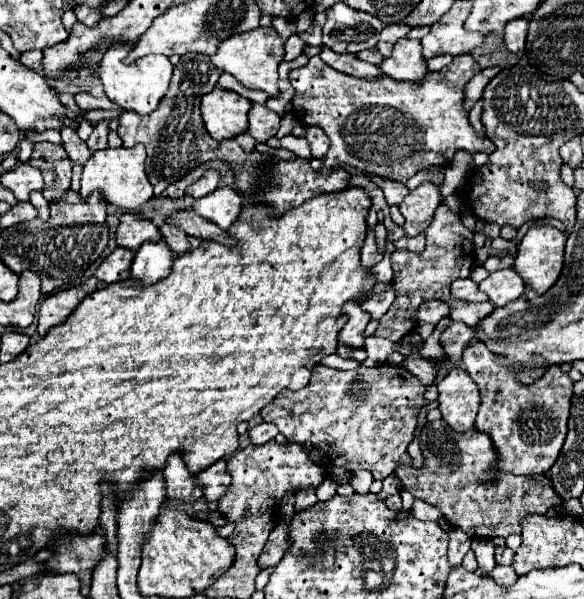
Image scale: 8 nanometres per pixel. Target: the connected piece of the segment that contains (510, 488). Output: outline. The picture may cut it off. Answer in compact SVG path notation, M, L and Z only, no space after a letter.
M434 421L426 423L420 431L420 449L424 455L424 467L414 469L412 465L400 465L396 469L396 475L400 477L406 491L410 491L416 499L422 499L434 507L440 509L444 519L452 527L460 527L470 537L508 537L512 533L520 533L520 521L526 515L544 515L550 507L556 507L562 503L562 499L554 493L550 485L550 477L514 477L506 473L498 473L494 469L494 447L490 445L490 437L486 433L478 433L476 429L470 429L466 433L454 433L448 429L446 421Z

